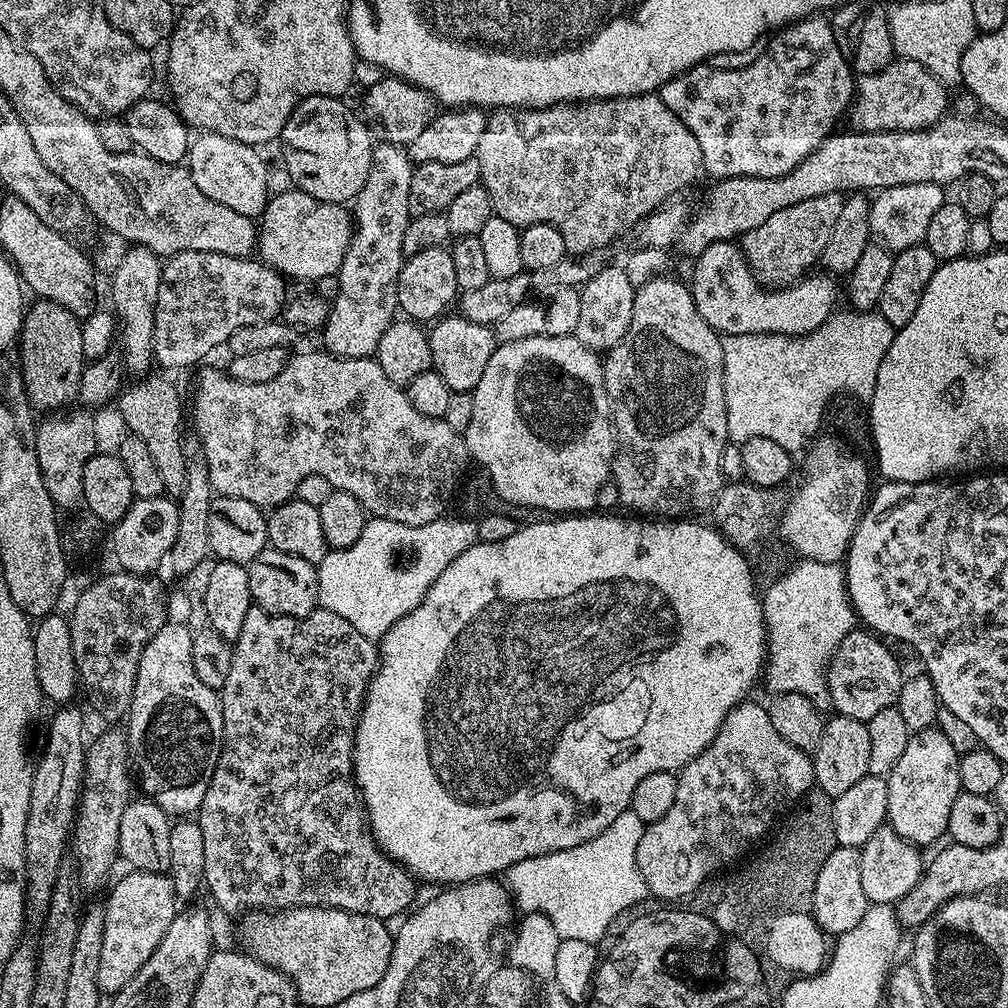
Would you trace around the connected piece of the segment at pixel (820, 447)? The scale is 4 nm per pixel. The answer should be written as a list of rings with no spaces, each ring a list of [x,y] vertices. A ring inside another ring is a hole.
[[[821,435],[807,449],[809,452],[804,460],[804,481],[800,489],[791,493],[791,500],[780,520],[778,531],[783,543],[788,543],[800,558],[808,562],[834,564],[847,557],[852,535],[860,525],[860,517],[870,499],[868,468],[863,458],[855,456],[843,444],[845,441],[839,435],[831,435]]]

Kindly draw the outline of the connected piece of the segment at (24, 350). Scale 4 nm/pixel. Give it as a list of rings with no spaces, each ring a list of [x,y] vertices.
[[[53,300],[35,301],[36,305],[29,307],[24,314],[24,325],[20,327],[20,369],[24,379],[24,392],[28,395],[28,401],[33,409],[52,408],[48,410],[60,410],[71,400],[75,401],[80,395],[80,383],[82,382],[82,370],[85,366],[82,354],[82,323],[81,317],[76,316],[66,306],[60,306]]]

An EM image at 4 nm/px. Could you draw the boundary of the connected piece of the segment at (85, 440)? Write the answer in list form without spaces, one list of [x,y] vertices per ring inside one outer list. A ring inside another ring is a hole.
[[[60,410],[49,420],[41,419],[36,426],[36,449],[38,450],[38,466],[42,470],[42,478],[46,490],[50,494],[52,501],[56,503],[57,509],[72,508],[78,505],[84,499],[84,491],[82,490],[82,470],[86,468],[86,462],[90,462],[92,456],[97,455],[96,448],[96,420],[91,411],[80,410],[84,412],[68,412],[72,410]]]

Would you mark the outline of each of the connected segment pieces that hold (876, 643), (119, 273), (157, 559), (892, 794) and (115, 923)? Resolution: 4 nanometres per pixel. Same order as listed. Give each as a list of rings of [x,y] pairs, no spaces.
[[[860,631],[846,634],[838,650],[834,650],[832,660],[828,663],[828,693],[832,699],[832,708],[839,715],[867,722],[874,718],[874,714],[878,714],[878,710],[895,705],[905,677],[900,676],[900,664],[895,654],[884,645],[887,643],[871,631]]]
[[[141,244],[129,247],[117,264],[120,265],[112,276],[112,300],[116,303],[114,311],[120,327],[118,344],[122,349],[125,369],[129,373],[144,374],[151,369],[148,367],[153,367],[154,364],[155,303],[164,265],[161,257],[155,256]]]
[[[161,494],[154,498],[133,499],[130,510],[111,529],[112,552],[121,569],[126,572],[152,574],[156,567],[172,551],[174,538],[178,534],[180,505],[175,499]]]
[[[933,726],[913,732],[906,742],[902,758],[887,776],[888,819],[887,823],[902,838],[917,846],[932,844],[948,831],[950,810],[954,798],[962,791],[959,778],[961,753],[954,750],[946,734]]]
[[[162,872],[128,873],[111,885],[112,893],[103,903],[106,926],[102,930],[102,958],[98,961],[98,986],[101,993],[115,994],[121,992],[150,962],[150,954],[158,950],[162,934],[170,930],[178,911],[176,891],[172,885],[171,875]]]

